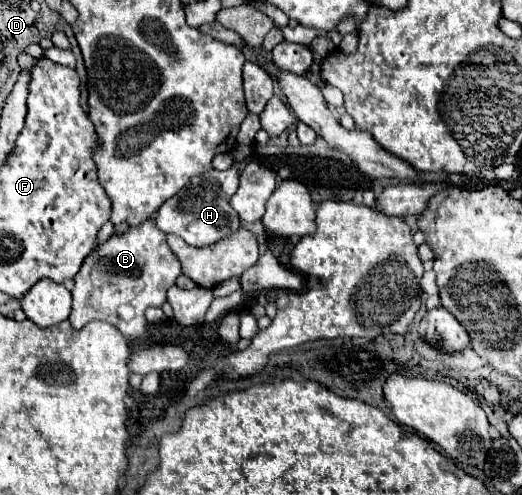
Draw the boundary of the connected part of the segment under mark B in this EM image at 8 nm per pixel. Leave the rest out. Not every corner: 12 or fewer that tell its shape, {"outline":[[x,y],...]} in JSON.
{"outline":[[144,221],[94,249],[70,323],[154,345],[144,317],[176,285],[166,233]]}

